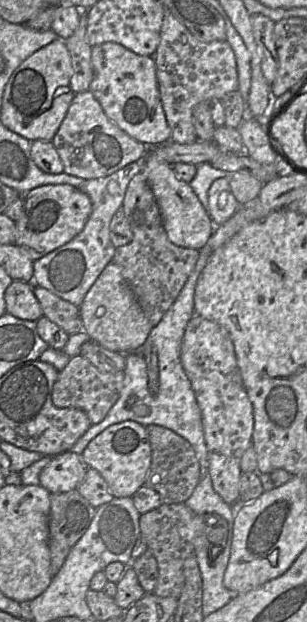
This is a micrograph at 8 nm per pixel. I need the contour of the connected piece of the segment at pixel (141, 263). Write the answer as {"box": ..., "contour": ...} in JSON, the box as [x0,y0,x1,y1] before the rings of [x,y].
{"box":[112,171,199,328],"contour":[[[143,171],[129,182],[121,209],[133,238],[127,245],[116,248],[112,261],[121,269],[153,328],[161,321],[182,290],[199,258],[199,251],[176,246],[168,239],[160,209]]]}

